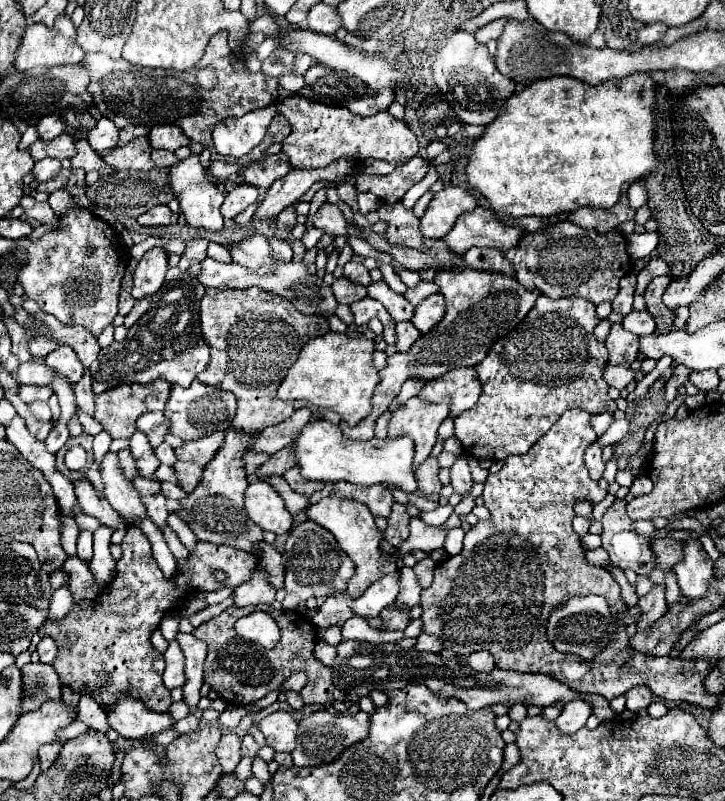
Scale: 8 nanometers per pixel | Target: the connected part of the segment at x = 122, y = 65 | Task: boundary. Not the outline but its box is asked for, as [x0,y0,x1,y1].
[83,31,281,149]

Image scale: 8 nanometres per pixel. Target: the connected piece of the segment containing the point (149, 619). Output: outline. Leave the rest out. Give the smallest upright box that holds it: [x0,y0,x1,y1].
[39,525,257,713]

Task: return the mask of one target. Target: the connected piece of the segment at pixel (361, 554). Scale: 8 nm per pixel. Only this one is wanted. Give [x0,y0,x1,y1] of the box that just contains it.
[307,497,399,599]

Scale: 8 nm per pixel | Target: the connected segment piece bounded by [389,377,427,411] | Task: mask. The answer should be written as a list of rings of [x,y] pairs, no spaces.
[[[411,377],[409,381],[405,381],[405,385],[401,387],[401,393],[393,399],[393,403],[391,403],[391,407],[389,407],[389,411],[395,411],[401,403],[405,403],[407,399],[411,399],[411,397],[417,397],[419,393],[421,393],[421,389],[423,389],[423,385],[425,385],[427,381],[417,381],[417,377]]]

